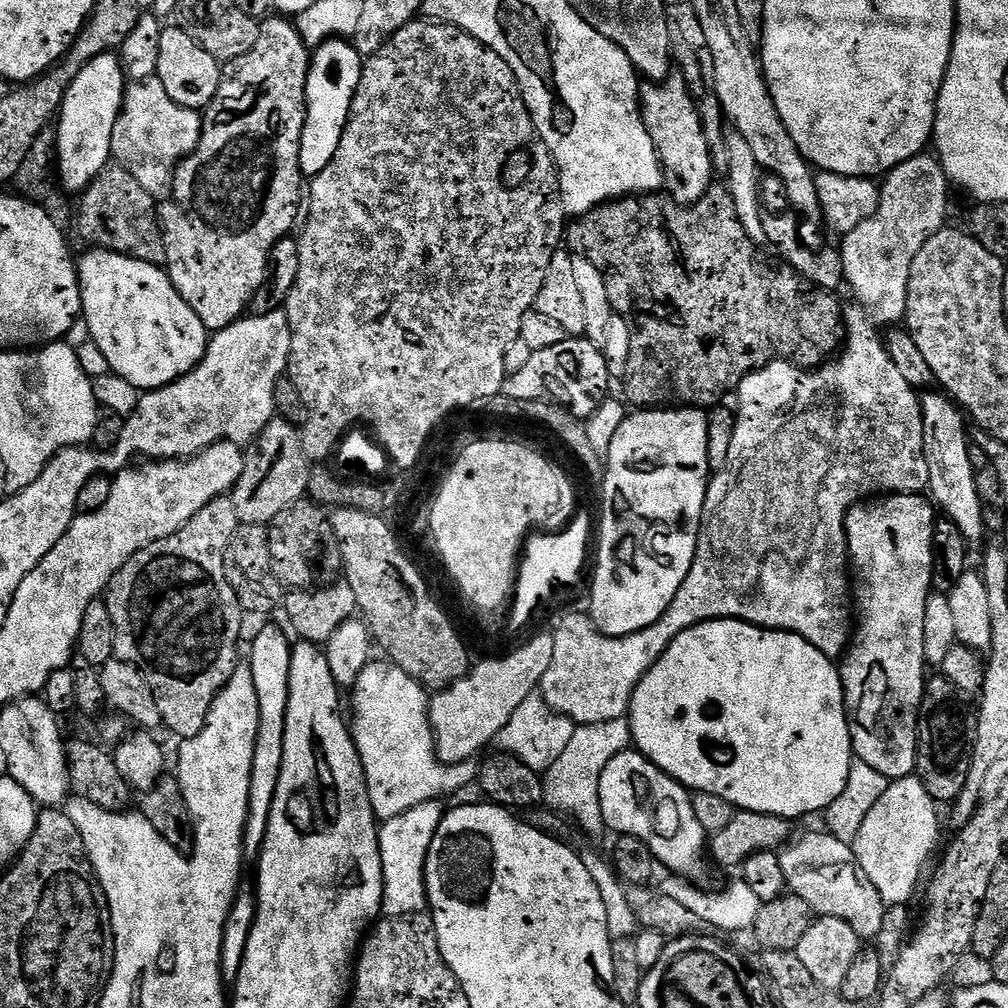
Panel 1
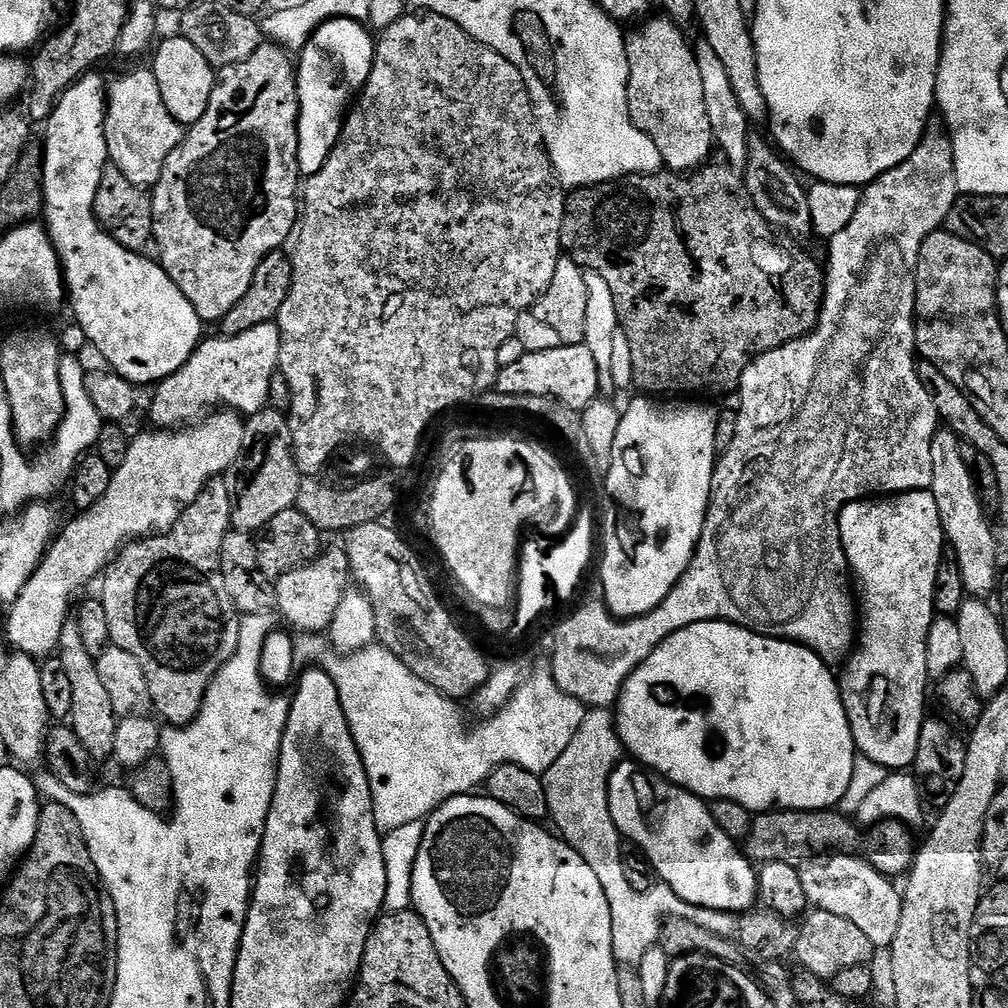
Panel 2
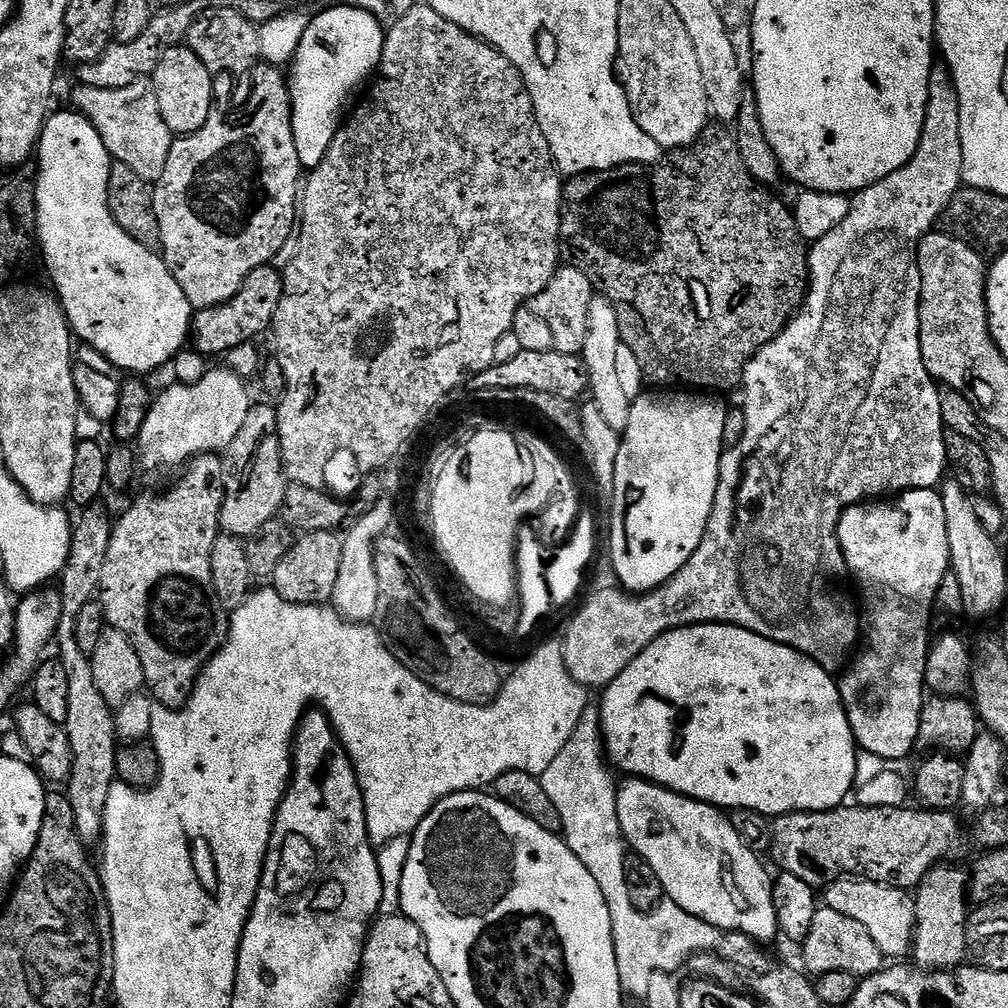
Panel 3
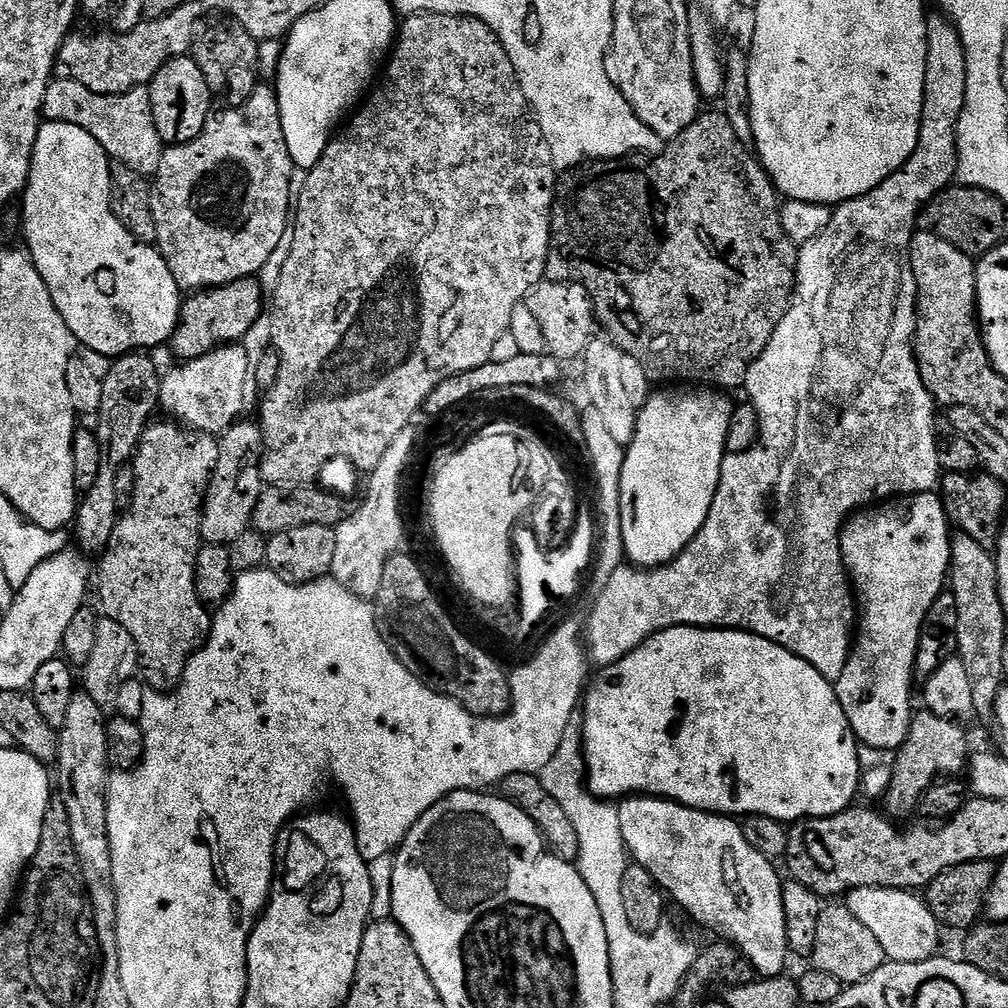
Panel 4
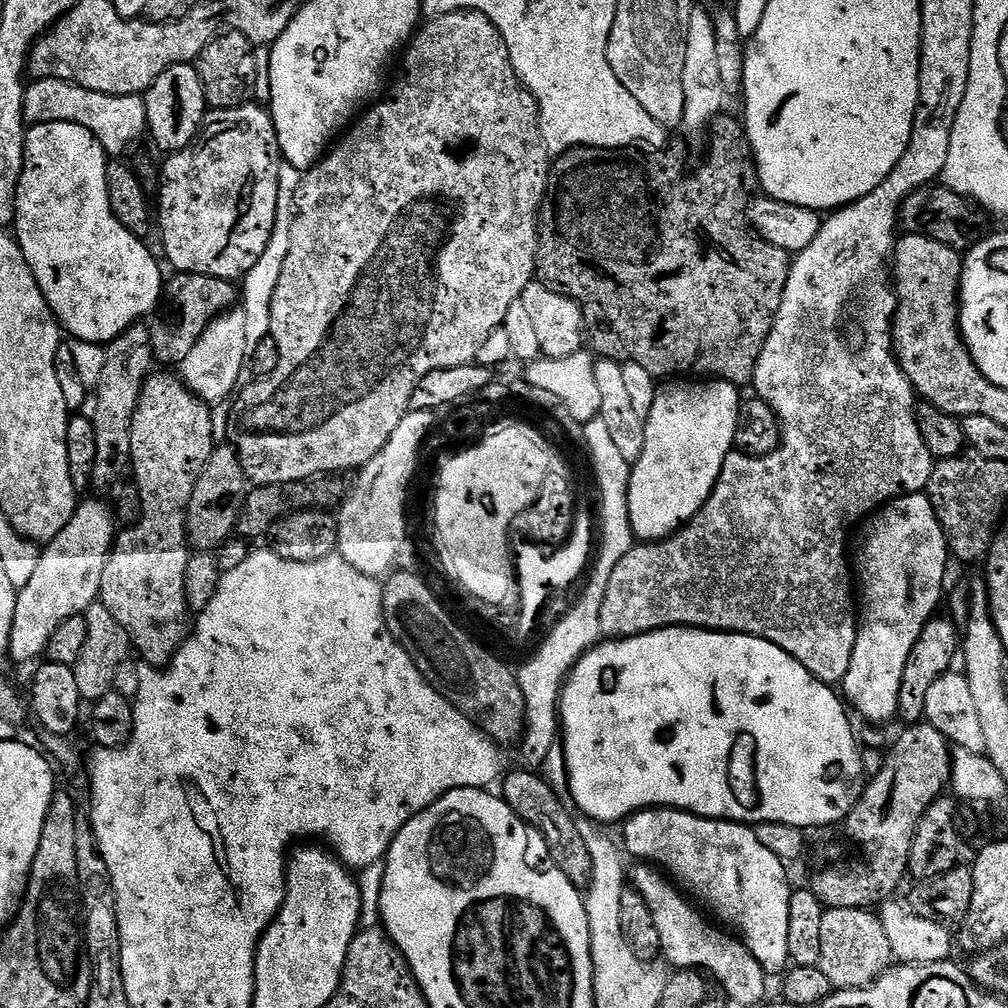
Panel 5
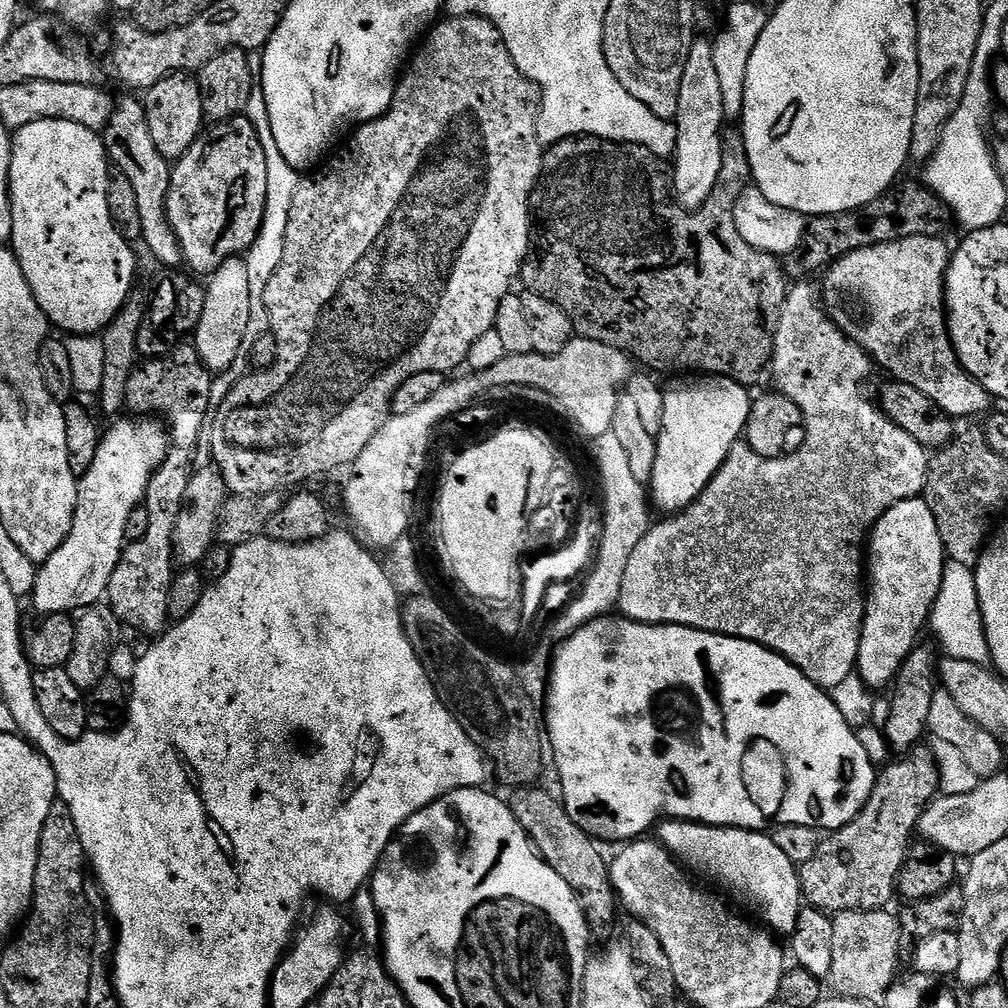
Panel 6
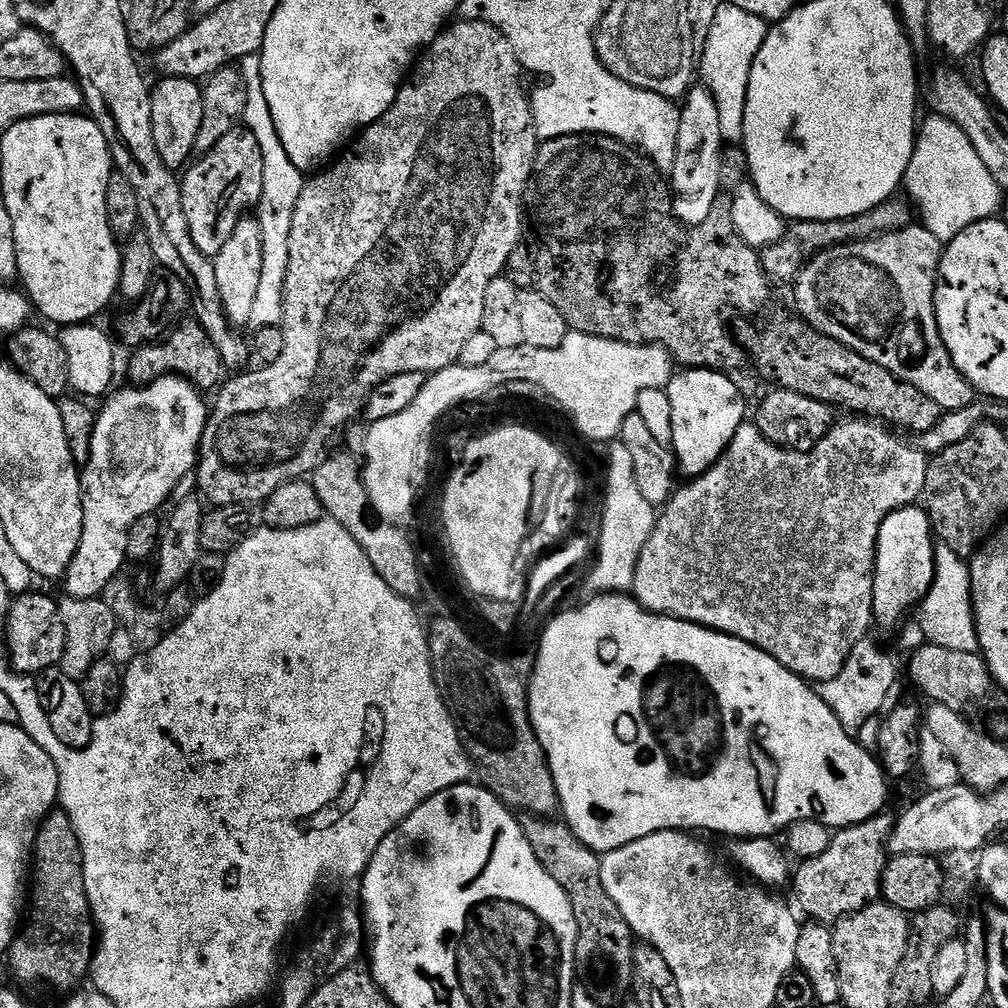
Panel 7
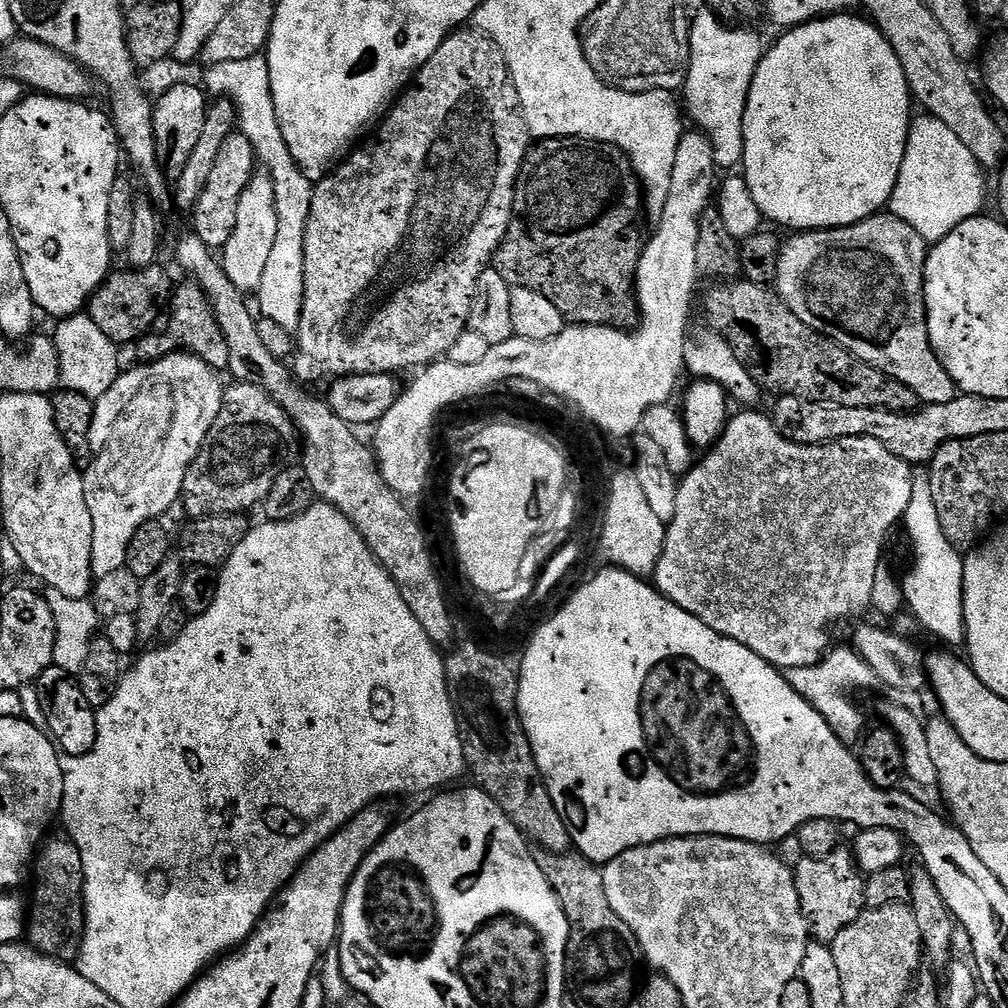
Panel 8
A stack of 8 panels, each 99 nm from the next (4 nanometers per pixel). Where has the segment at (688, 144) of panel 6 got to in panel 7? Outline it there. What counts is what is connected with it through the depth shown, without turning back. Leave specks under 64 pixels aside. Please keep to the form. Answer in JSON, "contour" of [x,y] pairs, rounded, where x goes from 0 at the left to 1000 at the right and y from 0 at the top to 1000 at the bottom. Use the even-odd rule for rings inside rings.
{"contour":[[[700,86],[684,87],[675,107],[673,149],[665,172],[666,189],[675,194],[709,195],[715,189],[714,160],[719,150],[720,144],[716,137],[716,125],[712,121],[712,107],[708,105],[708,97]]]}

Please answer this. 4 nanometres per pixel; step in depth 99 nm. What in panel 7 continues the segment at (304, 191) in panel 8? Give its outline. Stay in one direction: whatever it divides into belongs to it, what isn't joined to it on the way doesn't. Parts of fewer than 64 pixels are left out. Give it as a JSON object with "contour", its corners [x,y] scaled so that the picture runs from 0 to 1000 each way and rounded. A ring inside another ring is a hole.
{"contour":[[[258,54],[245,55],[237,61],[236,66],[246,90],[241,122],[246,131],[256,137],[256,146],[260,148],[260,196],[256,203],[260,228],[260,277],[256,280],[256,292],[252,296],[249,324],[273,325],[282,319],[282,285],[284,268],[288,264],[288,224],[292,220],[292,206],[296,204],[296,196],[300,196],[304,175],[296,169],[296,165],[292,165],[292,161],[288,161],[288,153],[284,153],[284,145],[280,145],[280,137],[276,137],[276,129],[272,125],[272,117],[260,89]]]}

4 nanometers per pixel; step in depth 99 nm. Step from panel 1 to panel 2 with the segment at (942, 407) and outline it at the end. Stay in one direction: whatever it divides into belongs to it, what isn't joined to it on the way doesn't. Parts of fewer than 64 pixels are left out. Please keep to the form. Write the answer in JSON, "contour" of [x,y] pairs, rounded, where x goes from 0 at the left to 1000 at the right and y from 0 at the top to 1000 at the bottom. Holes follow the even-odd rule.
{"contour":[[[934,424],[927,431],[927,438],[924,442],[925,454],[925,482],[924,489],[927,498],[931,498],[931,506],[937,523],[937,535],[950,550],[950,562],[954,562],[954,577],[956,586],[964,593],[980,593],[989,586],[994,561],[992,561],[992,544],[988,541],[988,532],[984,529],[982,513],[974,506],[974,498],[968,489],[968,479],[964,476],[962,466],[958,466],[958,458],[954,458],[954,446],[956,440],[951,433],[940,424]]]}

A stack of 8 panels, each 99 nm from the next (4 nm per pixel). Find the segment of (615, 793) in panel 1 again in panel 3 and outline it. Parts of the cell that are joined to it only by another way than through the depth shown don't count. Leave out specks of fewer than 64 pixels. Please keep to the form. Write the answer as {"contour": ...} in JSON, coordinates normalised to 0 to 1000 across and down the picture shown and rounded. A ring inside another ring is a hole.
{"contour":[[[623,772],[614,779],[611,787],[613,796],[613,815],[619,828],[619,836],[627,841],[634,852],[640,853],[653,867],[653,875],[657,875],[659,888],[668,893],[681,907],[688,907],[688,911],[696,911],[696,915],[704,915],[704,919],[713,921],[715,926],[735,925],[746,929],[749,933],[763,935],[771,932],[772,922],[768,907],[768,887],[766,886],[767,866],[758,862],[755,850],[736,831],[732,831],[732,823],[728,823],[725,813],[708,798],[695,794],[686,794],[665,783],[649,778],[646,774]]]}

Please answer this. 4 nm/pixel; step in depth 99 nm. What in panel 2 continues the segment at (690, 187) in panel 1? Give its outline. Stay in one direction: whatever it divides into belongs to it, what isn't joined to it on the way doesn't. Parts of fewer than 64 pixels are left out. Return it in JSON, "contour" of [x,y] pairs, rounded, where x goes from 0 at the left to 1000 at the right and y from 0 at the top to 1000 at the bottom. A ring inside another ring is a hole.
{"contour":[[[661,15],[649,16],[640,19],[634,25],[636,28],[621,40],[625,117],[629,125],[653,145],[653,153],[662,170],[686,173],[703,162],[705,155],[702,154],[708,151],[696,72],[692,69],[688,45],[683,45],[679,37],[680,29]]]}

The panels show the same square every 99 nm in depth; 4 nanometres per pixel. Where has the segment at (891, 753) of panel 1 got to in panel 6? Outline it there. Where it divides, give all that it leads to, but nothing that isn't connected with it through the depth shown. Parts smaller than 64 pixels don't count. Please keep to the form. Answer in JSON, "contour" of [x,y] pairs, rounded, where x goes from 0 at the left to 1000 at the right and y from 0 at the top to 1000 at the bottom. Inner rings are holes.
{"contour":[[[915,494],[896,496],[883,502],[864,525],[859,537],[859,606],[849,654],[849,667],[860,683],[880,684],[892,669],[895,657],[910,642],[912,635],[909,634],[916,623],[918,626],[925,610],[925,602],[931,593],[938,559],[931,518],[927,518],[927,510],[923,510],[923,502],[919,502]]]}

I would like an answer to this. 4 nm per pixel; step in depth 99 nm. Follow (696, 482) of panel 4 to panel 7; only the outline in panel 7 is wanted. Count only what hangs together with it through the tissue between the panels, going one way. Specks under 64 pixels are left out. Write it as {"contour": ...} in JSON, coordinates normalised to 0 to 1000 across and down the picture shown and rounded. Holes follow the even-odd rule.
{"contour":[[[679,365],[672,368],[662,383],[669,431],[665,441],[680,473],[695,472],[722,445],[730,428],[740,419],[738,393],[725,372],[703,365]]]}

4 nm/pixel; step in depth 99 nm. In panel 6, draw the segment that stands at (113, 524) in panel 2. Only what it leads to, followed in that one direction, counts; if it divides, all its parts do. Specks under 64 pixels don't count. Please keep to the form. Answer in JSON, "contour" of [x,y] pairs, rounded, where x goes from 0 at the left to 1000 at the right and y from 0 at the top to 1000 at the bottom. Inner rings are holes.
{"contour":[[[238,256],[225,258],[216,269],[209,271],[207,278],[210,279],[204,282],[202,307],[192,330],[192,344],[198,352],[198,360],[203,361],[207,369],[217,371],[224,368],[237,353],[239,356],[244,323],[248,323],[250,318],[245,261]]]}

